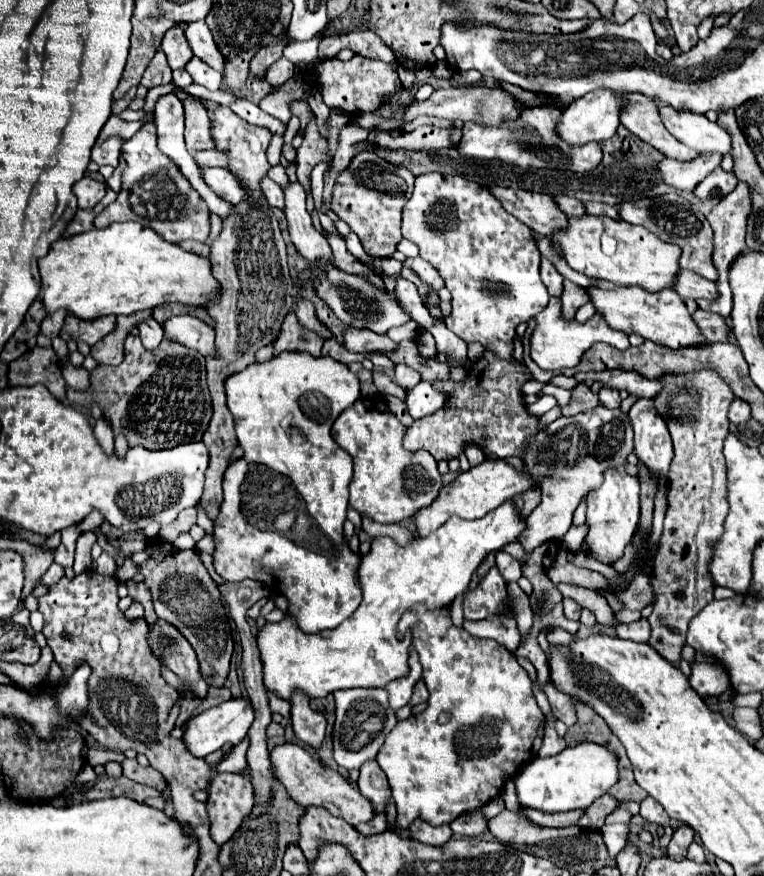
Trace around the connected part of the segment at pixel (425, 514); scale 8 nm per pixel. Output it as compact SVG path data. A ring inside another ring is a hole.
M485 459L481 465L471 467L469 471L459 473L455 481L451 481L445 487L441 487L437 499L431 505L419 509L411 517L413 523L415 523L415 533L425 537L431 531L435 531L439 525L443 525L449 517L459 517L459 519L477 519L477 517L483 517L485 513L489 513L491 509L495 509L501 503L509 501L513 495L529 489L531 485L533 485L533 479L529 477L529 473L517 471L517 469L513 469L505 461Z

